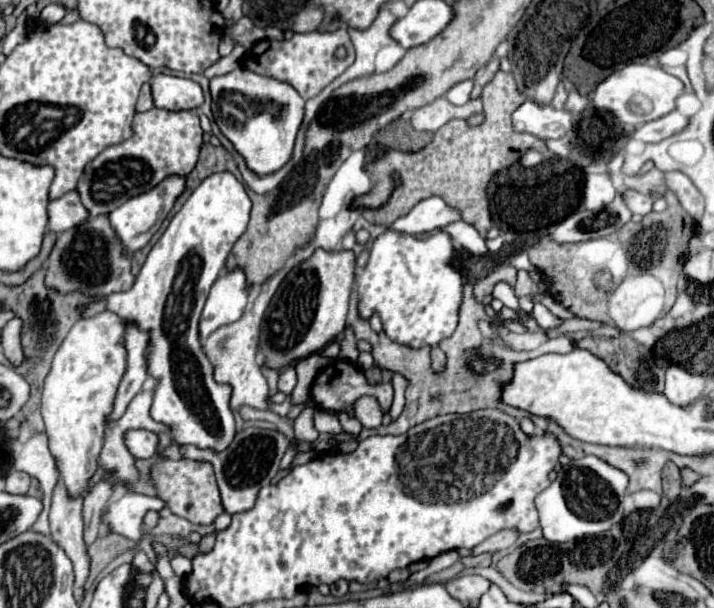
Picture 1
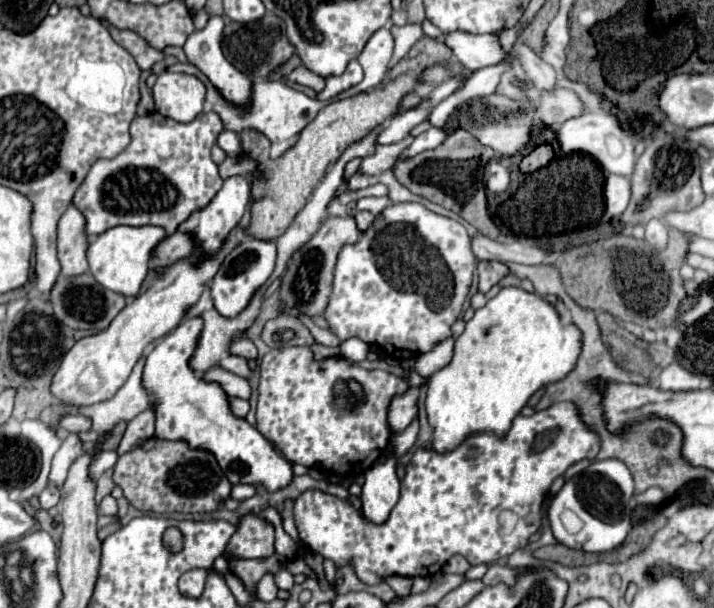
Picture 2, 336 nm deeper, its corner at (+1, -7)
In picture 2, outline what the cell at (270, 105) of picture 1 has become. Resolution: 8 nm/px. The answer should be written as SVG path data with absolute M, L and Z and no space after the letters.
M211 16L203 30L195 30L195 32L189 34L187 42L183 44L183 52L187 56L187 62L195 64L229 102L233 102L237 106L241 106L241 104L245 106L249 102L249 98L251 98L251 80L245 74L241 74L237 68L233 68L231 62L225 60L225 56L221 52L221 32L223 32L223 26L225 24L223 24L221 16Z

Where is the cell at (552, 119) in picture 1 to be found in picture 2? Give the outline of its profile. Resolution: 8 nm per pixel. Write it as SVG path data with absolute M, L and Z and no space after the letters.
M585 112L579 118L567 120L557 128L557 136L565 154L569 152L585 152L601 162L601 166L619 176L631 176L635 170L635 140L629 132L625 132L617 120L617 116L609 112Z

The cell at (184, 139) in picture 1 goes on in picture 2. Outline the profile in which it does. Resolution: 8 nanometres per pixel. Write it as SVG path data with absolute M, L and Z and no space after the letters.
M151 112L147 116L137 116L131 122L131 142L111 160L97 160L83 184L73 196L73 204L85 216L85 234L97 236L115 226L161 226L167 236L177 232L177 228L195 212L205 208L213 196L221 190L221 176L217 164L211 160L211 146L223 132L223 122L215 112L203 112L193 122L181 124L171 118Z

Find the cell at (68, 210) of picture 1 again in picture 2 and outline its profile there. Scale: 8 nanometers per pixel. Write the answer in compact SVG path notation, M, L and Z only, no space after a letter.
M71 204L57 226L59 240L59 262L63 276L79 276L89 270L87 264L87 236L85 236L85 218Z

